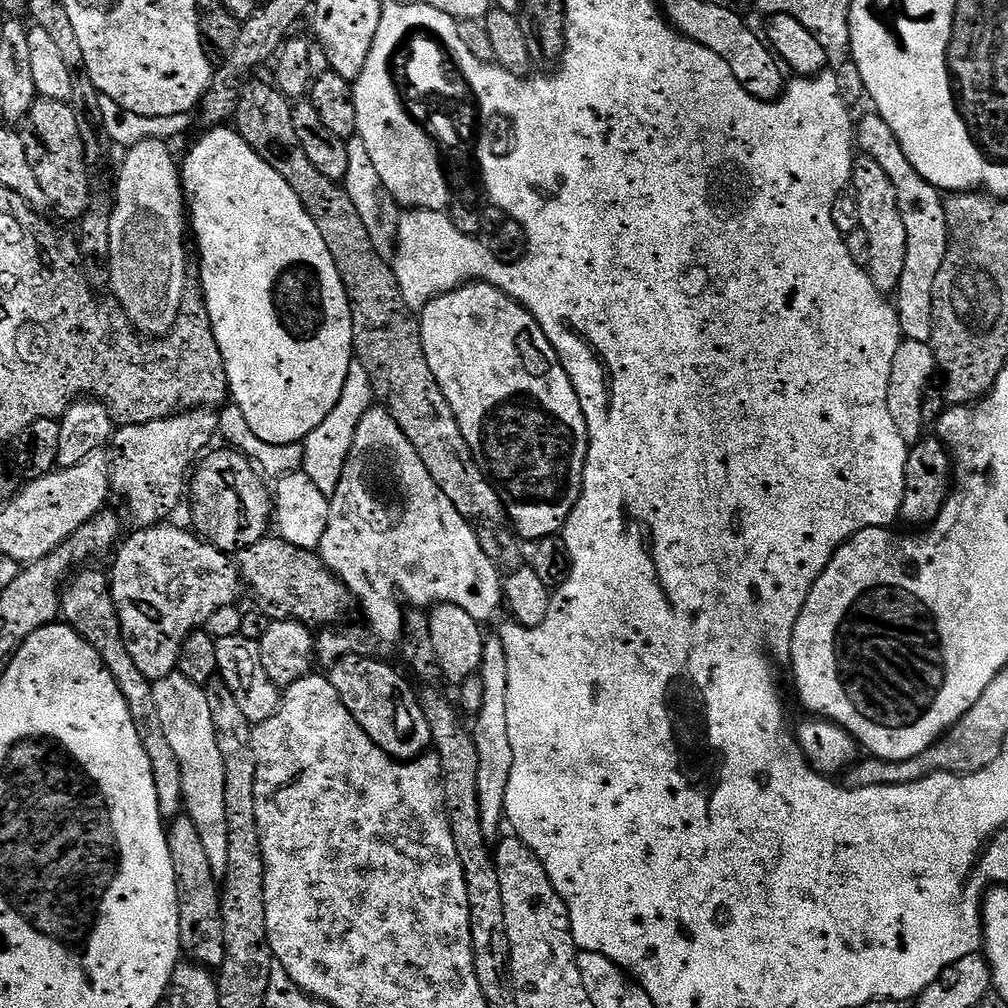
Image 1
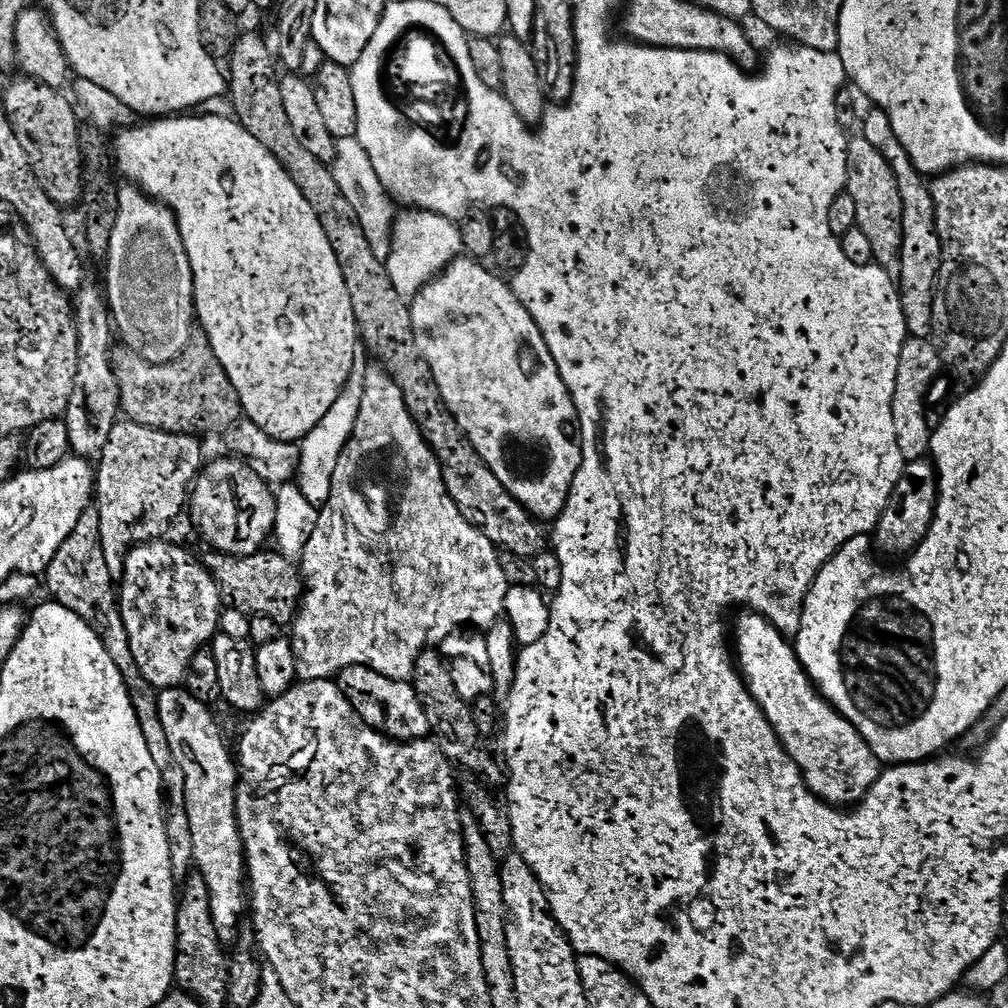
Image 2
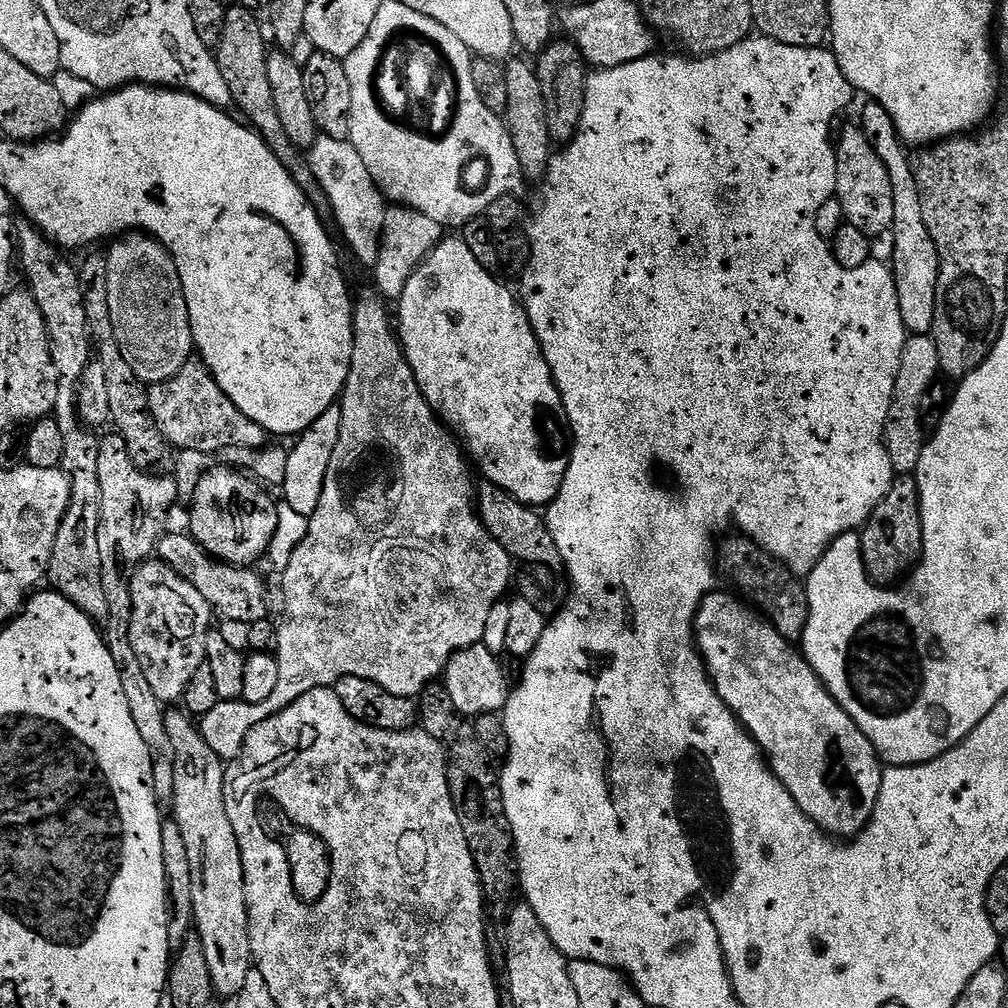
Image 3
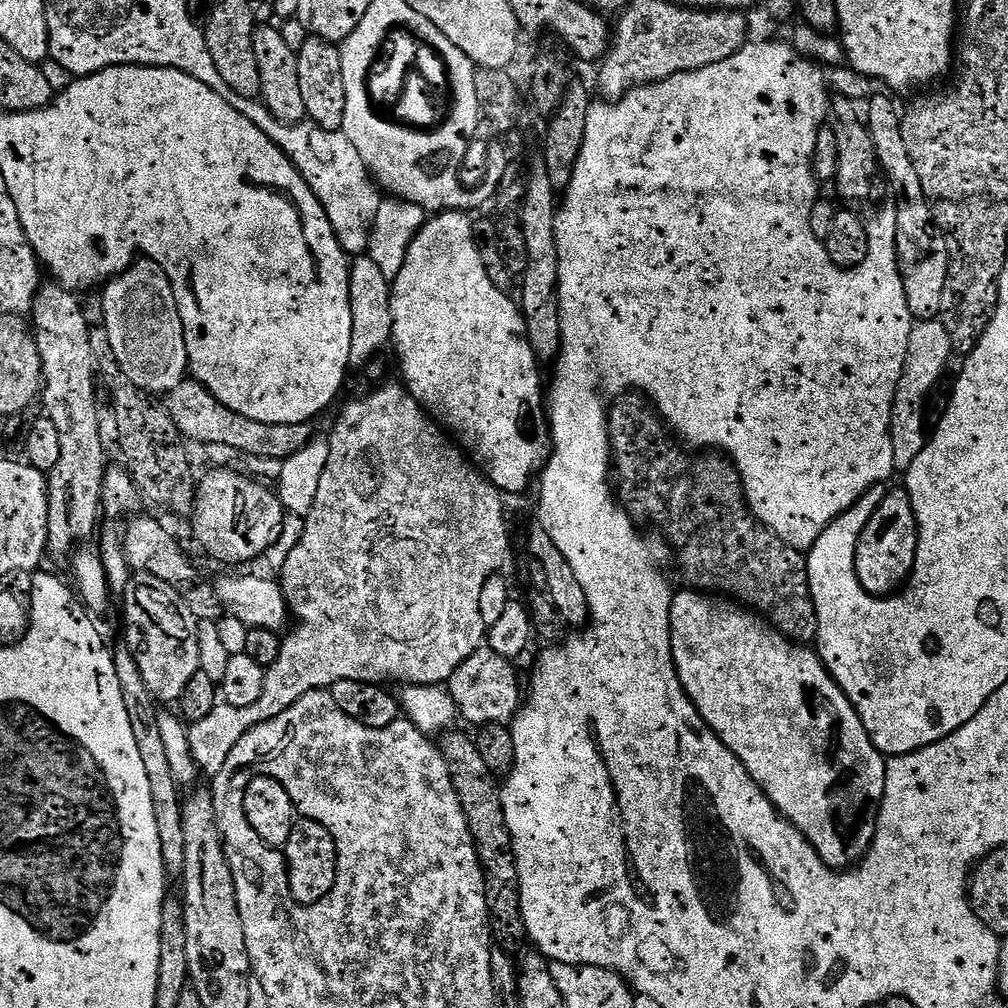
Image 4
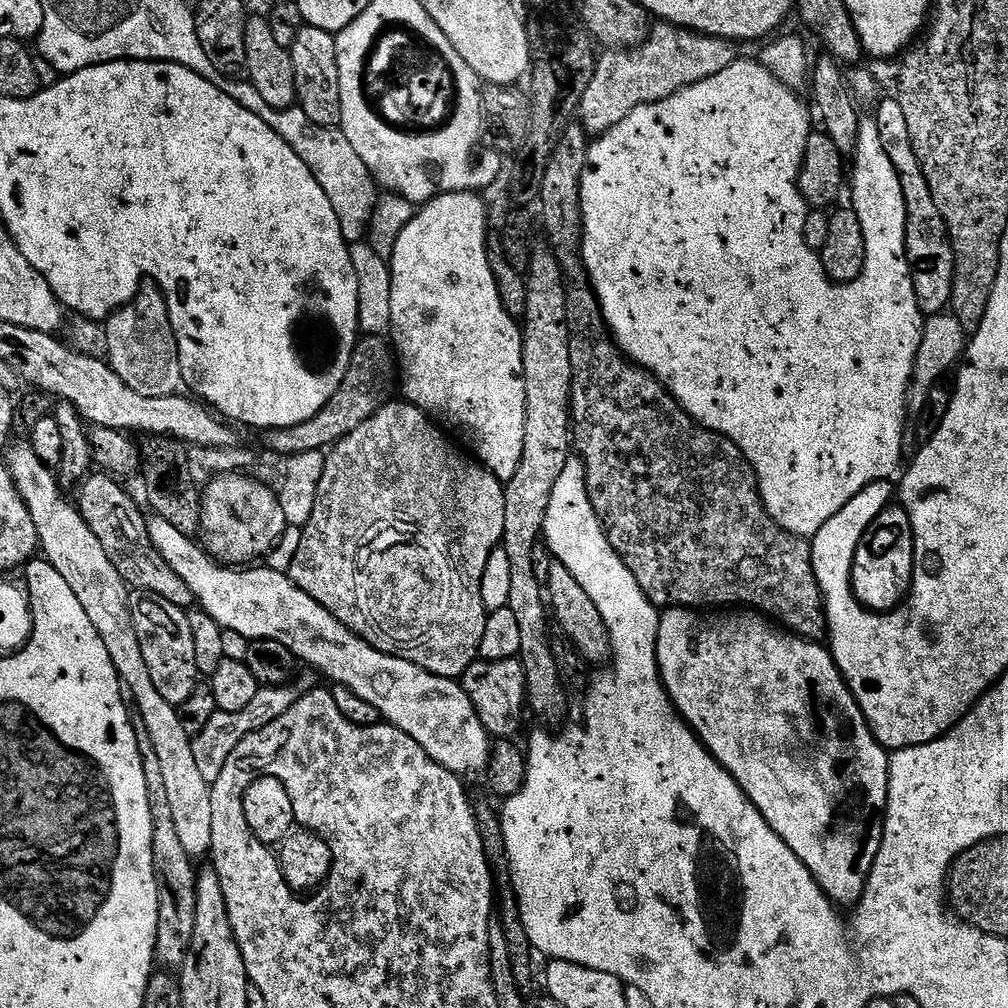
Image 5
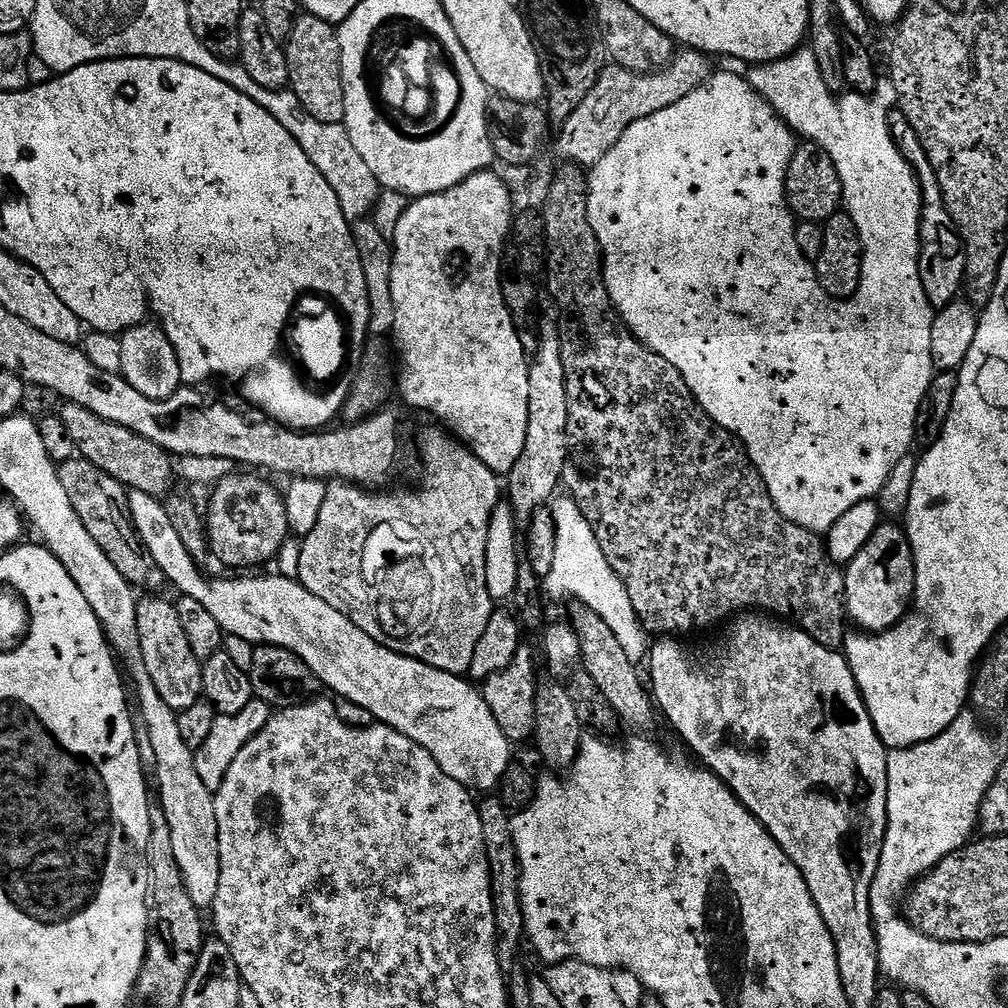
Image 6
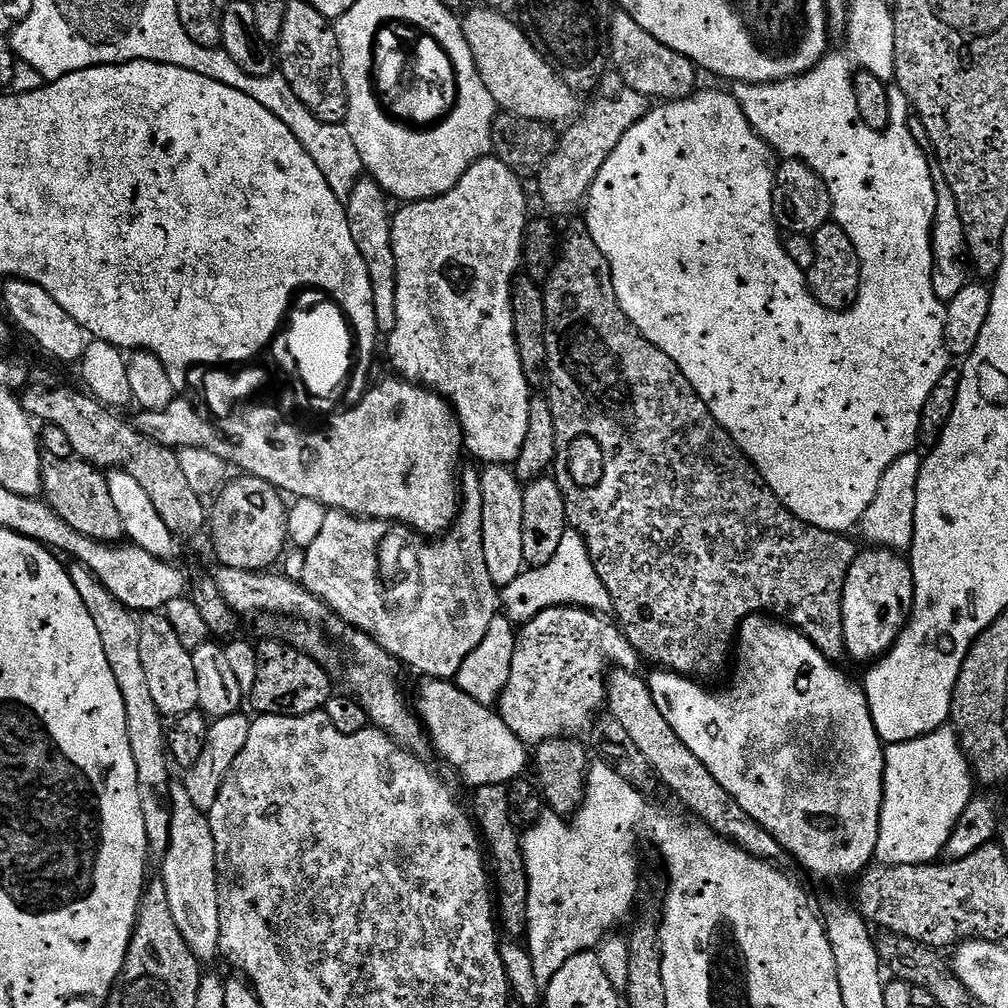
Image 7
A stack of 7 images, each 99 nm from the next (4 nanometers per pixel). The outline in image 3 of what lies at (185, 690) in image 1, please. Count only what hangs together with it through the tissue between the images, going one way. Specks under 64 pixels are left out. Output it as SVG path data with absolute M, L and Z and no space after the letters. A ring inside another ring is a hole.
M179 710L180 712L169 711L166 715L166 734L170 734L170 746L174 746L174 766L176 767L176 781L174 782L174 794L170 801L170 807L172 807L171 815L174 817L176 825L182 830L182 838L186 842L186 851L190 858L190 879L192 879L194 885L194 932L199 936L202 942L202 950L206 954L206 966L210 966L210 978L212 979L212 985L216 991L217 996L221 998L235 998L242 990L242 986L246 986L246 974L250 974L254 971L254 961L252 958L252 947L250 946L250 934L248 933L248 911L246 910L246 890L244 889L244 871L242 870L242 854L240 853L240 847L238 846L238 838L234 834L234 826L230 826L230 814L226 814L226 794L224 793L224 774L226 771L225 761L218 758L218 754L214 754L214 750L210 750L210 746L206 746L206 738L202 738L197 721L193 717L189 716L187 711Z

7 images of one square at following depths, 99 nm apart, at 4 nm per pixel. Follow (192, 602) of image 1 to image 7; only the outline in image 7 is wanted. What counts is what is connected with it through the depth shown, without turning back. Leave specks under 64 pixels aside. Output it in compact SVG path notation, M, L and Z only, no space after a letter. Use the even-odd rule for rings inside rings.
M150 612L139 617L140 637L138 638L138 650L142 654L142 666L146 670L146 679L150 685L150 695L154 698L154 706L158 706L160 715L165 718L175 718L194 712L199 709L198 702L198 678L194 678L194 662L191 651L182 646L181 639L174 632L174 628L164 614Z

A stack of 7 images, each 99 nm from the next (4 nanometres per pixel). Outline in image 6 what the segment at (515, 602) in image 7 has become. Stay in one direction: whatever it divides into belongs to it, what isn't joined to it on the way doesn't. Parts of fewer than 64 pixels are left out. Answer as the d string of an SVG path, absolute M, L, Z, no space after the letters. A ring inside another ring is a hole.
M567 494L561 495L551 505L551 509L558 534L558 546L554 553L554 570L550 570L550 574L543 577L543 587L545 584L556 596L572 596L568 598L575 598L590 610L594 610L594 614L598 614L602 622L606 622L606 626L614 630L614 638L618 638L622 650L626 650L626 658L634 662L643 661L650 652L649 633L640 625L638 614L634 614L630 594L626 594L626 586L606 562L602 546L598 546L598 538L586 522L582 510L578 510L572 497Z

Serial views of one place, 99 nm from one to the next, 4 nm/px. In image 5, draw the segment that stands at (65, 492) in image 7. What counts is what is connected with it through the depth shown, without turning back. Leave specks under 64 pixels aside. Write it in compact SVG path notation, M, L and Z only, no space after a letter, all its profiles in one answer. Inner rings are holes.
M89 474L79 485L80 500L78 507L80 516L94 530L94 538L102 542L102 550L106 550L106 558L114 562L114 570L122 574L129 589L158 594L158 598L166 598L166 602L174 602L174 606L185 610L193 607L194 601L190 586L166 566L166 558L158 554L152 545L148 533L148 520L140 513L138 505L132 501L132 496L123 488L119 479L108 474Z

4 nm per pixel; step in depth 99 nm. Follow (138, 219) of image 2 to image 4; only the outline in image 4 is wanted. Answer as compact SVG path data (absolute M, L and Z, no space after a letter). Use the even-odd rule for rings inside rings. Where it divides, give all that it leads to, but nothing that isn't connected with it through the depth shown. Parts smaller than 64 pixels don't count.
M140 258L124 275L103 285L103 292L104 332L108 335L106 348L117 359L122 373L126 374L126 377L130 378L135 386L141 387L145 392L151 394L173 392L189 375L189 370L184 323L168 275L153 260Z

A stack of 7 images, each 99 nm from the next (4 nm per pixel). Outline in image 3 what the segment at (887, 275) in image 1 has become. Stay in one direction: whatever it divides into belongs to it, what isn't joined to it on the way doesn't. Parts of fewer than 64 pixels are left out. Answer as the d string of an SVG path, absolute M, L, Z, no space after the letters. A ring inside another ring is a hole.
M848 126L838 136L836 150L836 195L842 202L844 219L868 237L877 238L889 231L894 222L894 190L890 186L890 174L876 152L876 145L866 135L863 127Z

